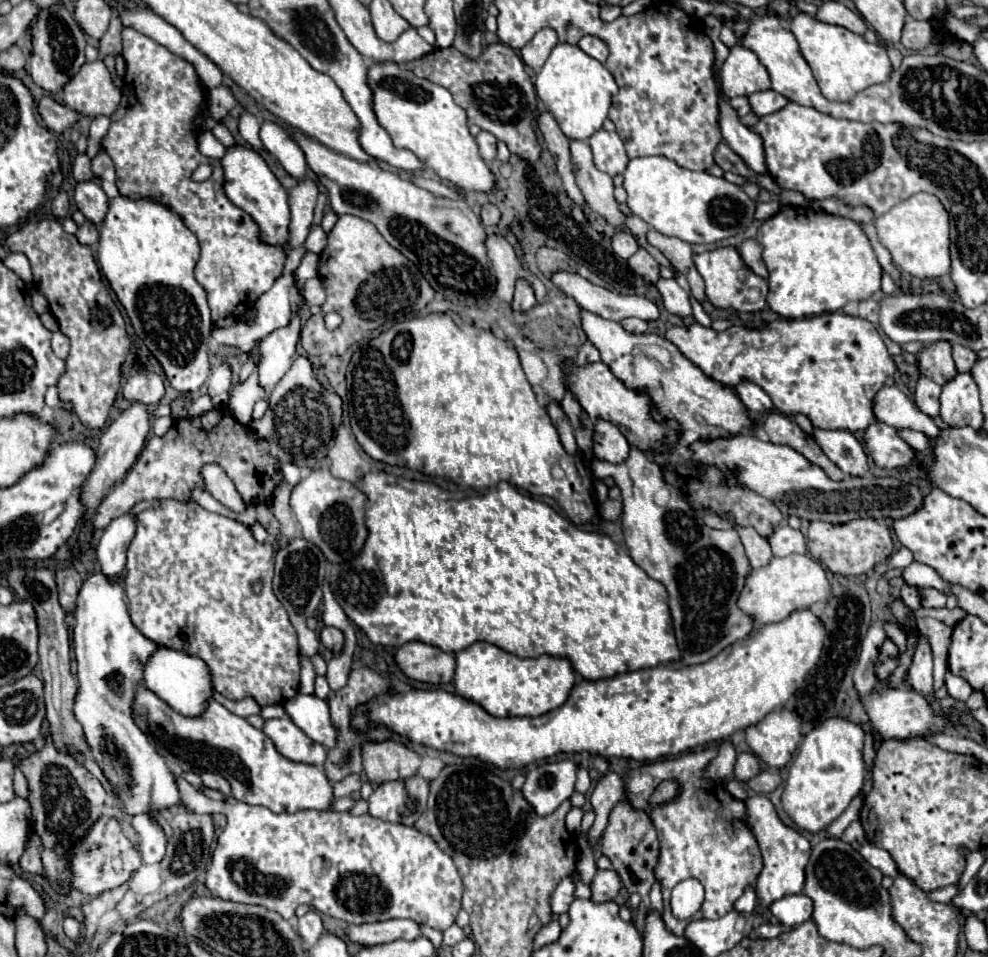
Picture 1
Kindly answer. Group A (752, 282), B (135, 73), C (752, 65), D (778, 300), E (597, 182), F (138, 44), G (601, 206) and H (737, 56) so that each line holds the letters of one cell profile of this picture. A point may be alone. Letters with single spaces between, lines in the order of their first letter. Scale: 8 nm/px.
A
B F
C H
D
E G

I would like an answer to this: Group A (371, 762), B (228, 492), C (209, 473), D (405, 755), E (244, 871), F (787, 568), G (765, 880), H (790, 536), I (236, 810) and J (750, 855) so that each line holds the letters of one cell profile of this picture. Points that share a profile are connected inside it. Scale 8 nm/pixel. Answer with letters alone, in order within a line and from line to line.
A D
B C
E I
F
G
H
J

